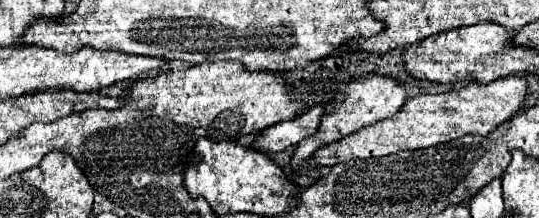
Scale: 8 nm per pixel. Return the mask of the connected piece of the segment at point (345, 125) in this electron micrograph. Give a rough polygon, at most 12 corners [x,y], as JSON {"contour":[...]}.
{"contour":[[396,79],[342,83],[320,129],[298,143],[298,169],[320,147],[392,117],[406,91]]}

